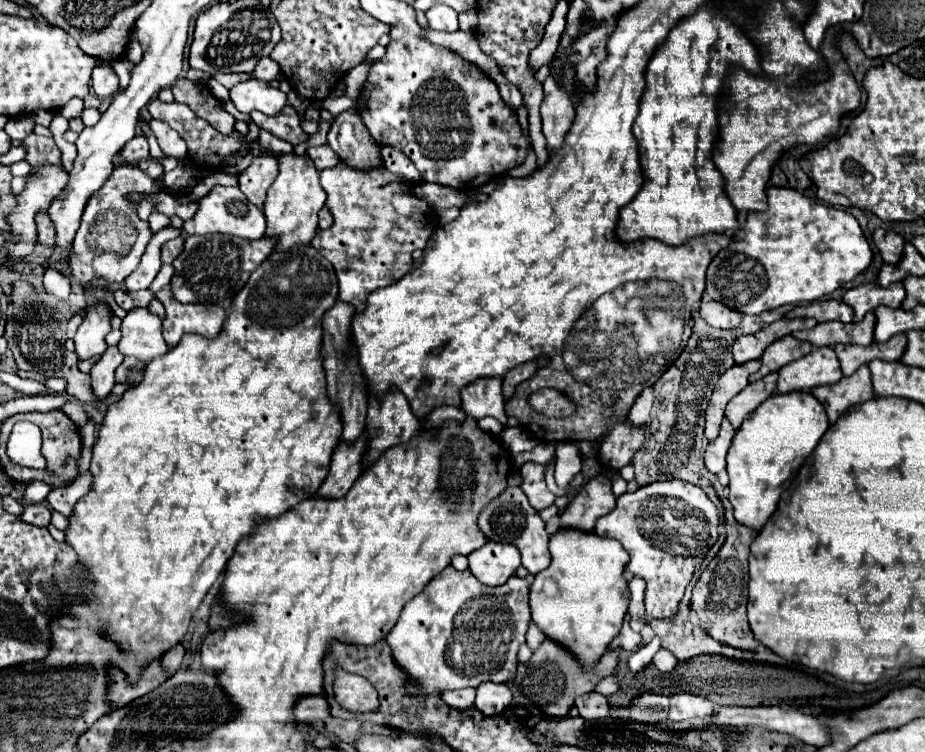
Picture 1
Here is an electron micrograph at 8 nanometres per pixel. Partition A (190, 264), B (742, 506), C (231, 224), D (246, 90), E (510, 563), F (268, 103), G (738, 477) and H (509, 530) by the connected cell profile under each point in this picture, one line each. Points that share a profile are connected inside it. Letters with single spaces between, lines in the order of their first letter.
A
B G
C
D F
E
H

